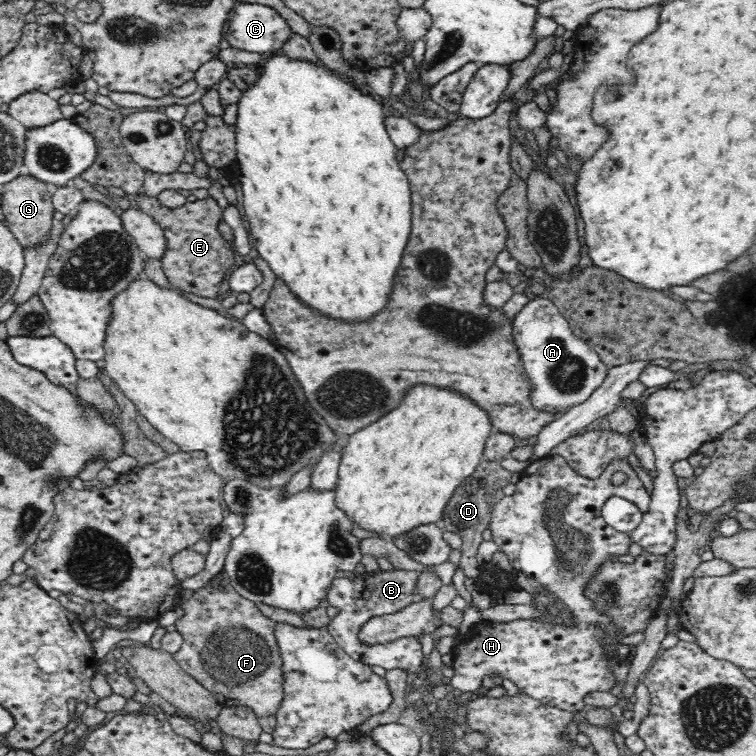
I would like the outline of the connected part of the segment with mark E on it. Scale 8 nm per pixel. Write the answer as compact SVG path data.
M143 188L138 190L134 202L140 211L152 217L164 231L167 246L161 258L162 269L172 286L200 298L219 298L218 292L226 272L236 262L233 245L218 230L223 220L223 209L210 196L187 202L181 207L169 208L162 205L157 197L150 197L144 192Z

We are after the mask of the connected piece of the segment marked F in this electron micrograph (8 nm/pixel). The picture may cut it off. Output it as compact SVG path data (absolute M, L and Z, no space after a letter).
M220 572L218 576L223 578L223 588L215 590L204 586L182 605L185 611L184 616L177 620L175 625L177 630L182 633L184 640L180 650L173 655L173 658L187 674L204 685L221 705L226 707L247 706L254 711L258 718L276 714L284 694L283 663L273 633L276 622L264 617L254 603L238 595L228 585L224 573Z

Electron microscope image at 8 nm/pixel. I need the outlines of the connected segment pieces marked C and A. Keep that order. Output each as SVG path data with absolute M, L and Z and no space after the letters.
M240 2L230 14L223 38L233 48L258 53L265 57L276 54L293 34L287 22L270 6Z
M539 297L529 301L515 317L511 333L522 361L523 376L525 381L529 382L527 395L534 410L561 416L573 406L586 402L586 399L602 386L609 366L604 364L600 355L592 350L585 340L579 339L573 333L569 323L551 300Z

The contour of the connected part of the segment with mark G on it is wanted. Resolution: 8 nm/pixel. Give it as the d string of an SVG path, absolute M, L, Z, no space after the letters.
M23 173L20 177L2 186L2 190L1 209L5 218L3 223L8 226L8 230L11 230L24 250L42 246L52 232L52 222L54 221L52 217L55 212L51 201L53 188L29 174Z

